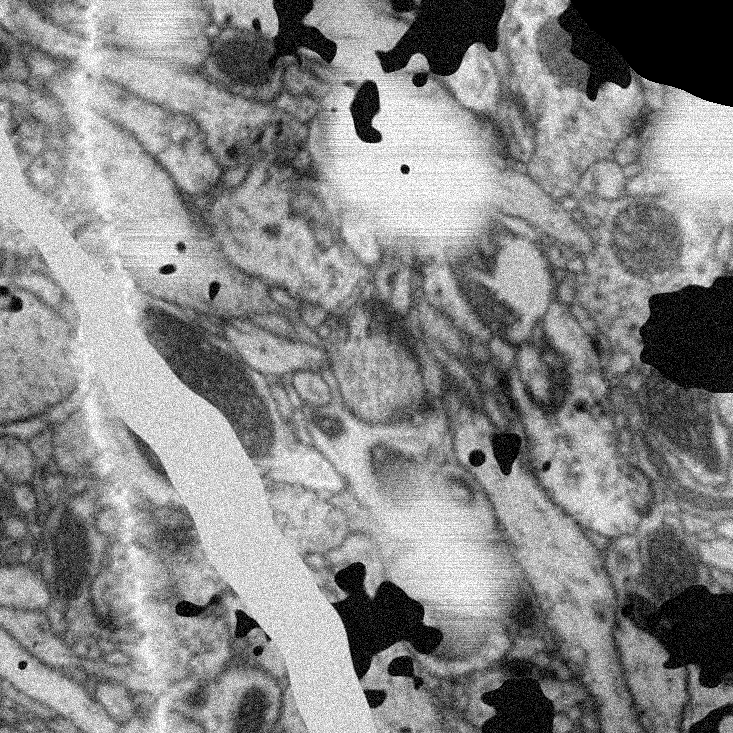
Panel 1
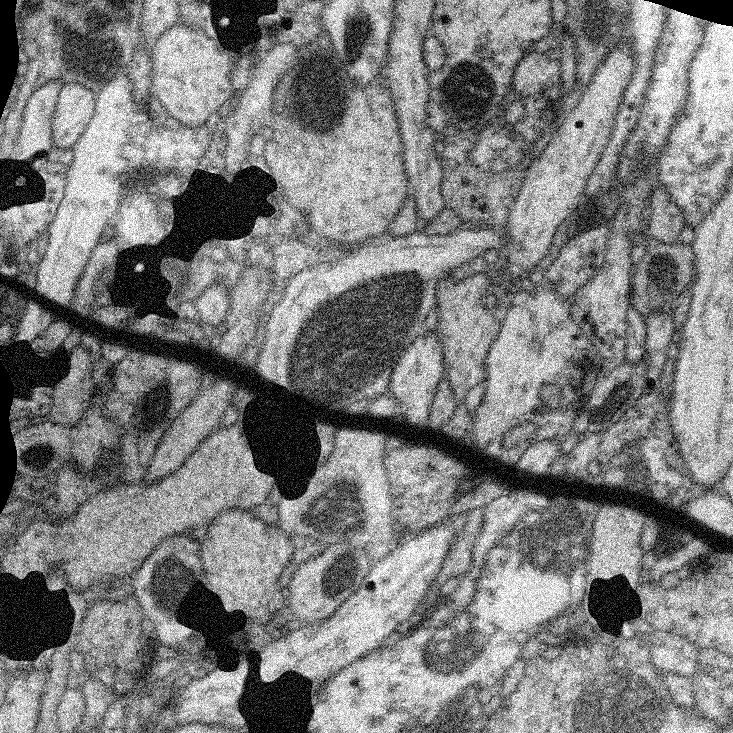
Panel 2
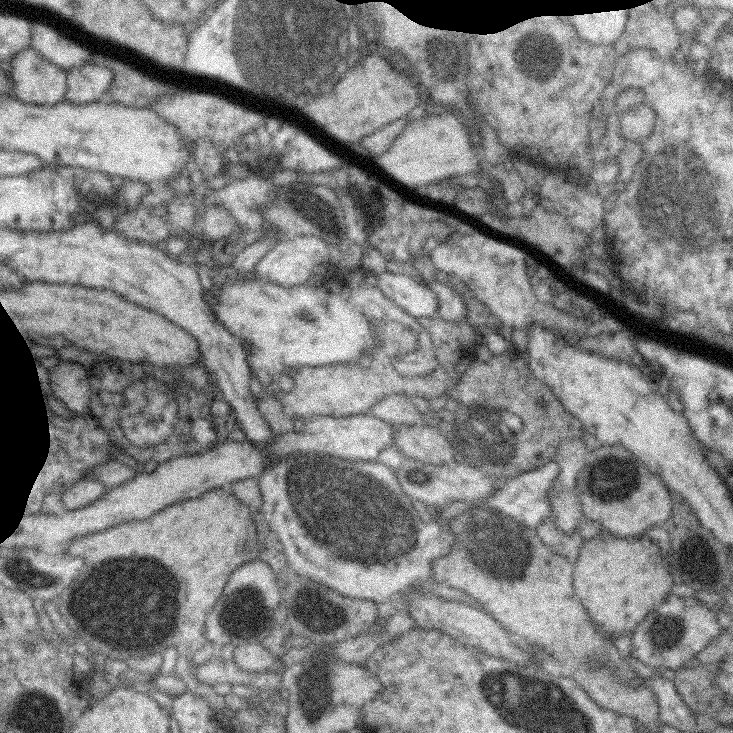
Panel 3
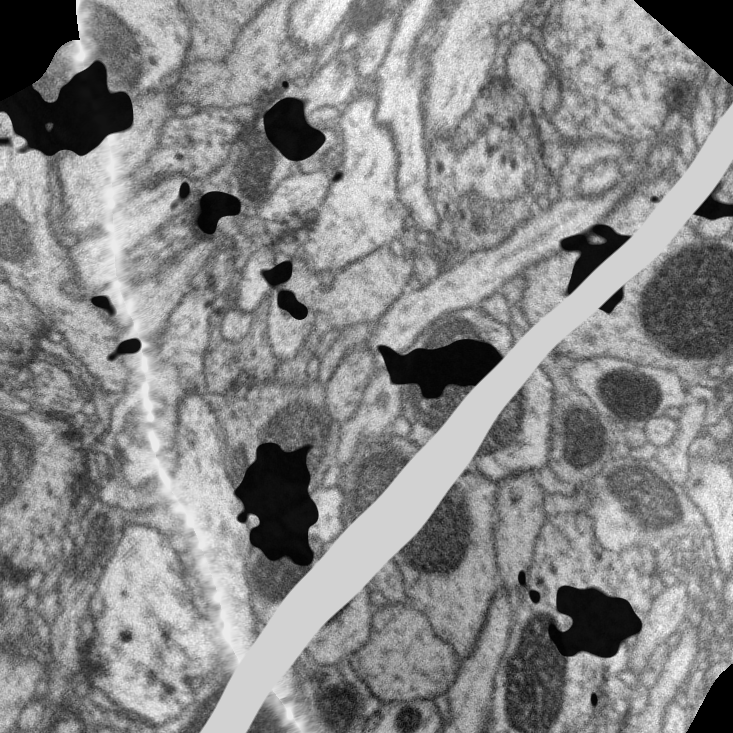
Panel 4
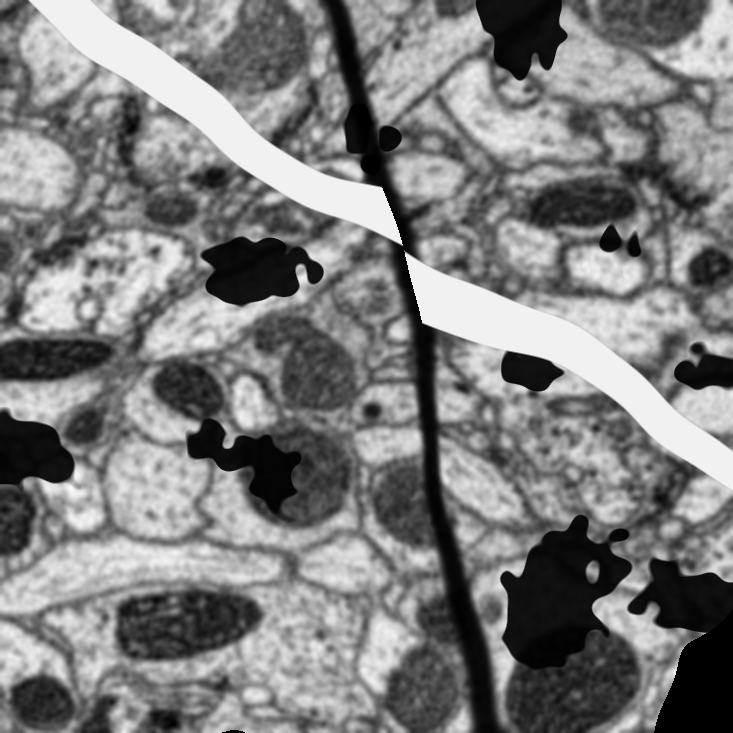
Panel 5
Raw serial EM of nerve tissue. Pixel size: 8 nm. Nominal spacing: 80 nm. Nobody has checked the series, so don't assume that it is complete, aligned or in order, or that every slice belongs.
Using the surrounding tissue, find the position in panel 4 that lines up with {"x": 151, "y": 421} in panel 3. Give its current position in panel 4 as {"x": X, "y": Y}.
{"x": 505, "y": 169}

